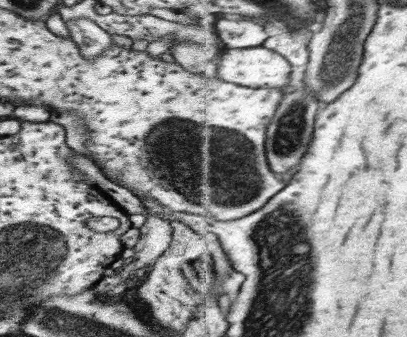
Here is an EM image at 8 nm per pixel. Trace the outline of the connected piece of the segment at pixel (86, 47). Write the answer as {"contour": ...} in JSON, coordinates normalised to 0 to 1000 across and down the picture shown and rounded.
{"contour":[[[179,53],[157,62],[157,71],[170,110],[197,142],[199,166],[214,178],[233,172],[273,134],[268,101],[219,53]]]}

